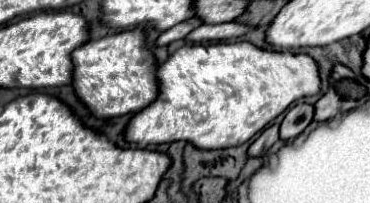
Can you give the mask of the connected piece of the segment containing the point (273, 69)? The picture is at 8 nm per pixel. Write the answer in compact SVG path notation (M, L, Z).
M237 41L237 43L213 43L213 45L185 45L181 49L175 51L175 55L169 57L167 63L159 65L159 97L145 107L143 111L139 111L127 125L125 129L125 139L131 143L137 143L139 147L147 147L147 145L161 145L161 143L171 143L171 141L189 141L199 149L225 149L225 147L235 147L241 145L245 141L249 141L253 135L257 135L259 131L263 131L275 117L279 117L291 103L315 95L321 91L321 77L319 77L319 63L307 55L307 53L291 53L291 51L271 51L271 49L261 49L255 47L249 41Z

